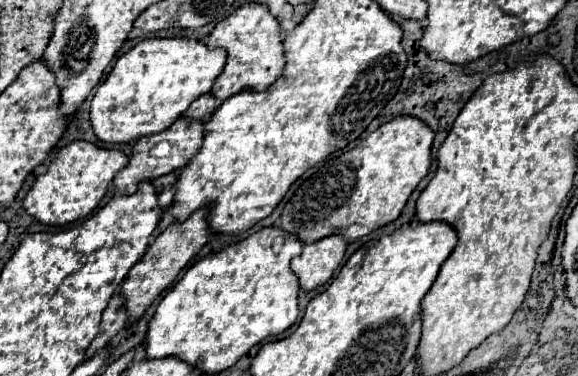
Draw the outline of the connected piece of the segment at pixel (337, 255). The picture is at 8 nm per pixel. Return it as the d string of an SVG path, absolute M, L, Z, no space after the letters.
M328 235L316 243L304 245L302 253L292 259L292 271L304 291L324 285L338 269L346 251L346 241L340 235Z

